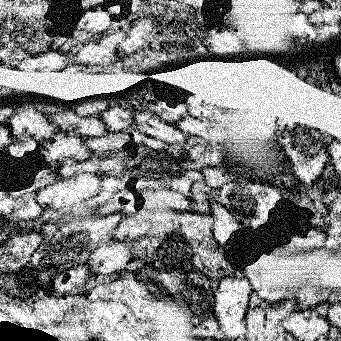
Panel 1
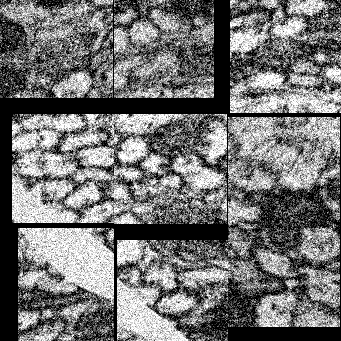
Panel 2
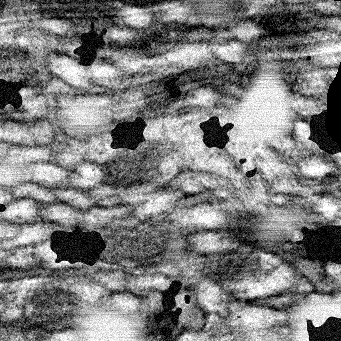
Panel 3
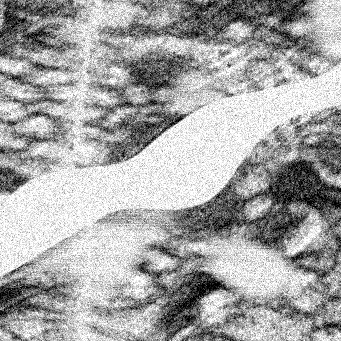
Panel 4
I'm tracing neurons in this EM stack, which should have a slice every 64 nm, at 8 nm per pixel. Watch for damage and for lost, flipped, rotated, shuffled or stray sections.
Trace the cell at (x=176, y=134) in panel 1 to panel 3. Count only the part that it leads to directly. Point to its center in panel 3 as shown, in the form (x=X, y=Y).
(x=151, y=205)

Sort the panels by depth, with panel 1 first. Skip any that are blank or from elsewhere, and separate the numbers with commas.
1, 2, 3, 4

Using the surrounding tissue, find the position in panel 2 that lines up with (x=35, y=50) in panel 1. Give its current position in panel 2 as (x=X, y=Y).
(x=59, y=70)

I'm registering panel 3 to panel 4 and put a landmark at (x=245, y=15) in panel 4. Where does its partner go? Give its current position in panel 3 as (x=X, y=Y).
(x=216, y=81)

